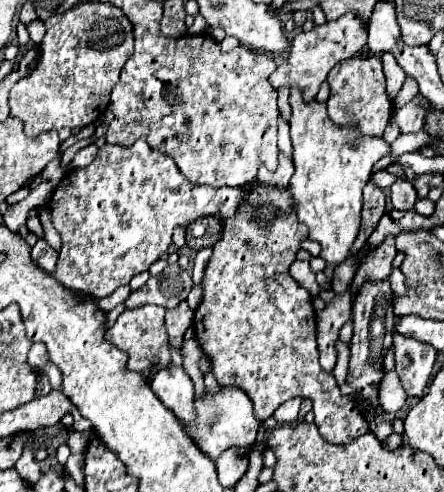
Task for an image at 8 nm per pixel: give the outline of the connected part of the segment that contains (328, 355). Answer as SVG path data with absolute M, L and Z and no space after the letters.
M346 291L344 295L334 297L322 311L316 313L316 337L320 351L320 367L326 373L334 371L336 365L336 341L342 325L350 319L352 311L352 295Z

